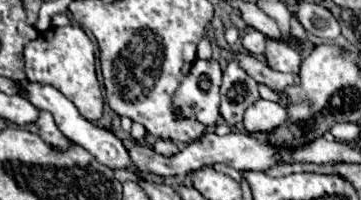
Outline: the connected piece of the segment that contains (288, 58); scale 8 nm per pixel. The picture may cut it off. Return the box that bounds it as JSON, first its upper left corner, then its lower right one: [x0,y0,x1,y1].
[264,39,300,73]

